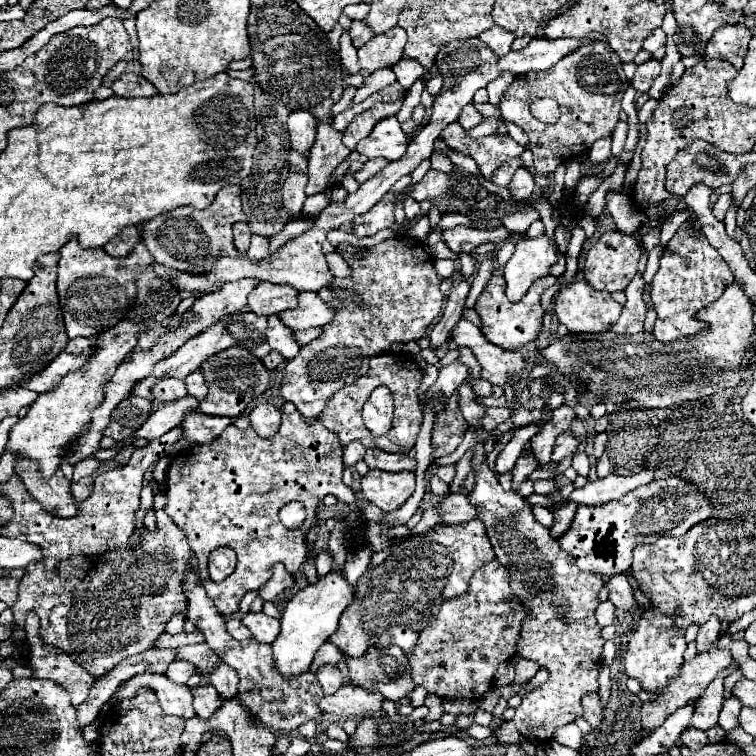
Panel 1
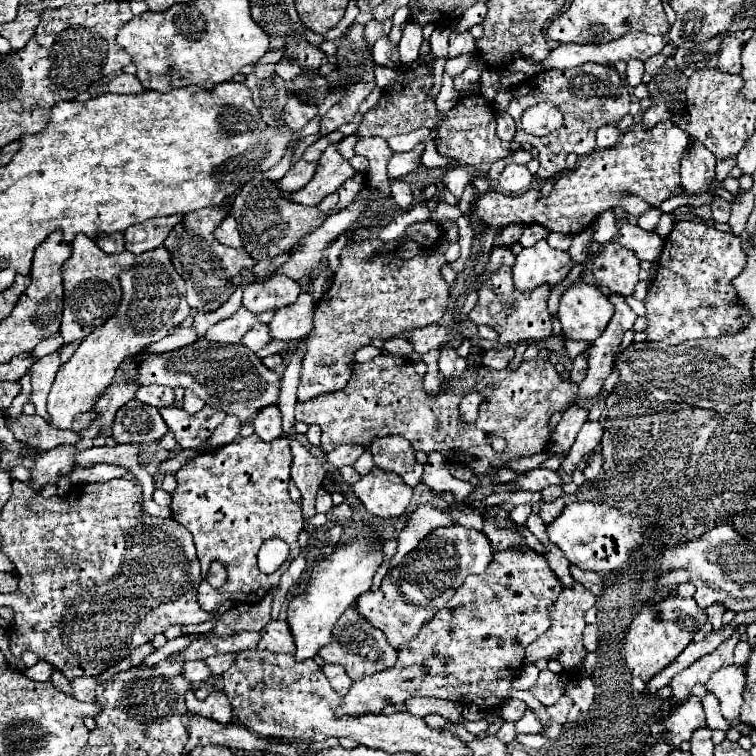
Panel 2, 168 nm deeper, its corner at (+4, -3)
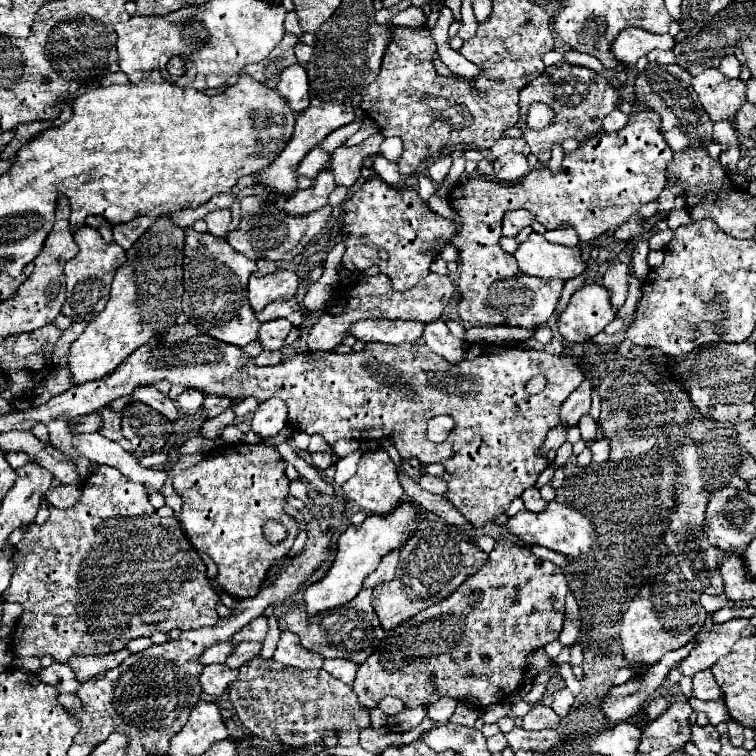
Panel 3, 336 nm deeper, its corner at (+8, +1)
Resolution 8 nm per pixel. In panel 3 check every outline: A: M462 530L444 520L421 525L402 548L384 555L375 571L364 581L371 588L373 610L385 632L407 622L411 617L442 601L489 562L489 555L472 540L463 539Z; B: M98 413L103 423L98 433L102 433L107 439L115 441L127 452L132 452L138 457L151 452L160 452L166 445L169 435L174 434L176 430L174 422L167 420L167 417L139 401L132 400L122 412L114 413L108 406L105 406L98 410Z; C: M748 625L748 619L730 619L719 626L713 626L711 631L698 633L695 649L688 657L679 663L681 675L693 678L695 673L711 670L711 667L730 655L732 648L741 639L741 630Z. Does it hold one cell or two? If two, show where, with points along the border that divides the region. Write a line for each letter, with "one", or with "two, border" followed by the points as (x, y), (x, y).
A: two, border (400, 548), (399, 560), (392, 579), (380, 582), (373, 589)
B: two, border (122, 412), (120, 421), (121, 433), (129, 442), (132, 451)
C: one

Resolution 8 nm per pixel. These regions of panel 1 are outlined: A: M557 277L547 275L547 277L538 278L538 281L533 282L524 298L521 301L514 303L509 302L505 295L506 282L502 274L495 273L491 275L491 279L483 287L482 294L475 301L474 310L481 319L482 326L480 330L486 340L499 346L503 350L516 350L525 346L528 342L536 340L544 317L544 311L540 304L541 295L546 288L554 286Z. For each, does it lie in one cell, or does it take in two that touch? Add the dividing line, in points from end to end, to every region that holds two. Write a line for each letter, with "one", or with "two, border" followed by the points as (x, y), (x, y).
A: one

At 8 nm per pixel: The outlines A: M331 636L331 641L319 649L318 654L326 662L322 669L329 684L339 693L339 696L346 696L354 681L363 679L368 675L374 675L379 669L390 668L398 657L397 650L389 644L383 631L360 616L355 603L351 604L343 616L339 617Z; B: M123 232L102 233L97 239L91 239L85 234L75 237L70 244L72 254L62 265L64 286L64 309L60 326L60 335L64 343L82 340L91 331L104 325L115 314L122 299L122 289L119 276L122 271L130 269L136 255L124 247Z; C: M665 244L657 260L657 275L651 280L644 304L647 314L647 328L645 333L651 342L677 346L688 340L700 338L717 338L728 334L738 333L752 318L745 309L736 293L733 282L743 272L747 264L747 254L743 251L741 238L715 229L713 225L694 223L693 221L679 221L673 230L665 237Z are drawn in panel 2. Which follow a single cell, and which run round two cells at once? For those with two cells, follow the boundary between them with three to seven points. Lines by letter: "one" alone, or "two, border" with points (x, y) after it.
A: two, border (326, 663), (340, 664), (353, 682)
B: two, border (96, 239), (96, 244), (105, 252), (115, 253), (125, 250)
C: one

